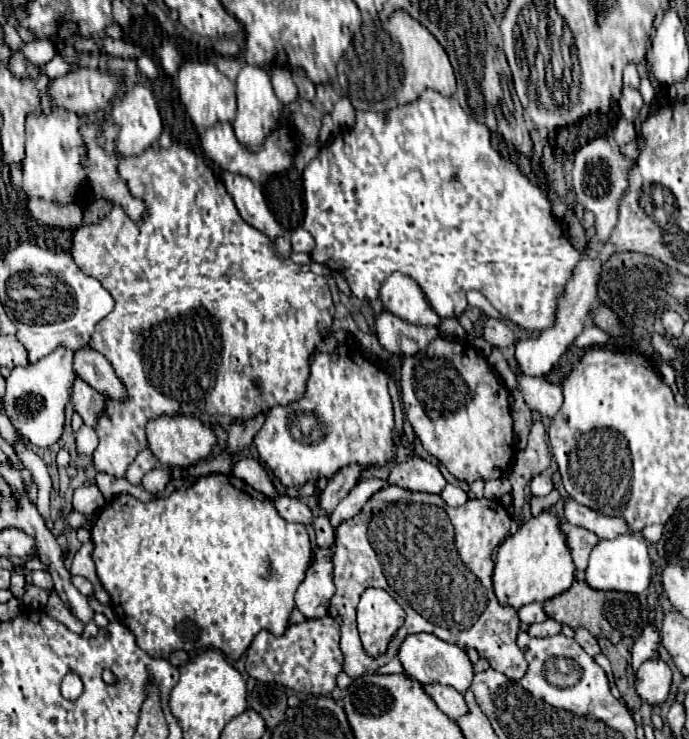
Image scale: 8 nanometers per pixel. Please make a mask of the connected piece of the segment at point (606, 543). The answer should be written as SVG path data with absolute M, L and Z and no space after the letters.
M622 534L614 540L600 540L590 554L584 578L596 590L618 590L630 594L646 592L650 584L650 558L646 540L640 534Z

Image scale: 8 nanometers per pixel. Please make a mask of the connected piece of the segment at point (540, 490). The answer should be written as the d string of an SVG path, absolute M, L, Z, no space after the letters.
M538 474L538 476L532 478L530 488L532 488L534 496L546 496L546 494L550 494L554 490L554 482L552 482L552 478L548 474Z

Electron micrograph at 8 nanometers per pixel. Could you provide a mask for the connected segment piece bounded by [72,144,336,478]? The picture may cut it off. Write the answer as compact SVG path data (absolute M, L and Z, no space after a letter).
M172 144L170 148L160 148L160 150L148 148L140 156L122 158L120 164L118 164L118 174L126 182L130 194L146 204L146 216L140 222L134 222L134 220L128 218L124 208L120 208L116 204L112 208L112 212L106 218L102 218L98 224L82 224L74 232L72 258L74 258L76 266L84 274L98 278L102 282L102 286L116 300L114 310L108 316L104 316L104 320L100 320L96 324L90 346L96 352L100 352L102 356L106 356L106 360L112 364L118 378L124 382L124 386L128 390L128 402L114 402L110 398L106 400L108 410L106 410L106 414L102 418L98 418L98 424L96 424L100 444L98 444L92 460L94 460L94 466L96 466L98 472L106 472L106 474L114 474L114 476L122 478L128 464L136 458L136 454L140 450L146 448L144 426L152 418L176 416L176 414L180 414L180 416L196 416L206 424L216 424L216 426L226 428L232 422L244 422L244 420L254 418L264 408L272 408L272 406L278 406L278 404L288 406L288 404L300 400L300 396L304 396L304 388L306 388L306 382L308 382L310 354L312 354L312 350L317 347L318 343L331 332L336 308L334 308L326 278L318 276L318 274L314 274L310 270L304 270L302 266L294 264L290 258L286 258L286 260L276 258L276 254L272 250L272 240L240 218L240 214L236 212L234 200L226 192L220 178L216 178L214 172L206 166L206 162L202 158L198 158L192 150L188 150L188 148L180 146L180 144Z

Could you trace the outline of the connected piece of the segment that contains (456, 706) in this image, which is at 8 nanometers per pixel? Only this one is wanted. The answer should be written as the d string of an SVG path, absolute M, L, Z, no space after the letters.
M424 684L422 688L448 718L456 720L462 714L466 714L464 696L460 692L456 692L454 688L448 688L448 686L442 686L442 684Z

